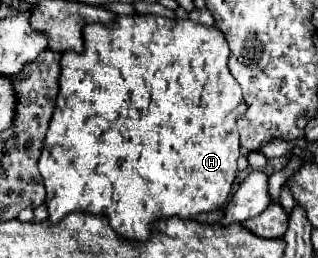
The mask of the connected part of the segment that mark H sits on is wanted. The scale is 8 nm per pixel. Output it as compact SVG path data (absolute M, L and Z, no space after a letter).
M119 16L117 22L113 26L103 26L103 24L89 24L83 28L83 40L85 40L85 50L81 54L77 52L63 52L63 58L61 58L61 76L59 76L59 96L57 96L57 106L55 106L55 114L51 118L51 124L49 124L49 132L47 132L47 138L45 138L45 148L41 152L41 158L39 158L39 172L43 176L43 184L45 184L45 190L47 190L47 198L45 198L45 206L47 206L47 212L49 212L49 222L59 222L67 212L85 212L85 214L97 214L97 216L105 216L109 222L111 222L111 228L121 234L125 240L131 240L131 242L145 242L153 236L155 232L155 226L157 222L161 220L169 220L173 216L181 216L181 218L193 218L197 214L207 214L207 212L215 212L219 208L225 206L225 202L229 200L229 194L231 194L231 188L233 188L233 182L235 182L235 176L237 176L237 158L239 158L239 132L235 128L235 118L245 112L245 104L243 104L243 98L241 98L241 88L239 84L233 80L233 74L229 70L229 46L227 46L227 40L223 36L221 30L217 28L207 28L203 24L197 24L193 20L169 20L169 18L161 18L161 16L135 16L135 18L129 18L129 16Z

